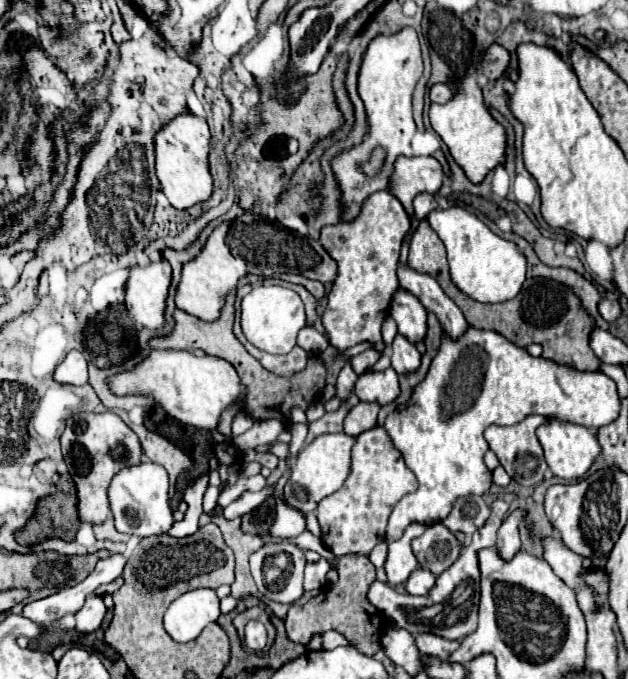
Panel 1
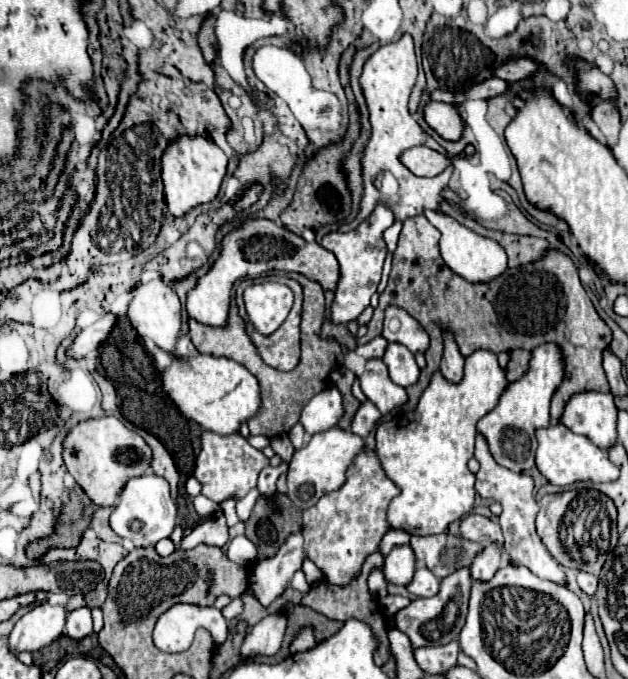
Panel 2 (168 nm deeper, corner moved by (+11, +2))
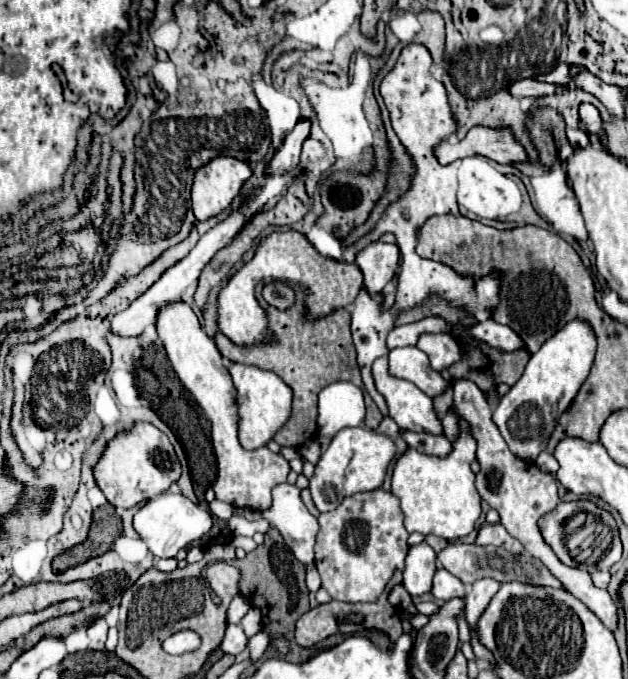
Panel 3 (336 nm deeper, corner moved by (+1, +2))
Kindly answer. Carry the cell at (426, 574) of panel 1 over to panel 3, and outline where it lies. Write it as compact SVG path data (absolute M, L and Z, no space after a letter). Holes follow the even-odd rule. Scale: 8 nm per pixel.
M437 569L435 579L433 579L433 589L431 593L439 599L439 601L451 601L455 597L463 599L465 597L465 585L455 579L455 575L451 575L447 569Z

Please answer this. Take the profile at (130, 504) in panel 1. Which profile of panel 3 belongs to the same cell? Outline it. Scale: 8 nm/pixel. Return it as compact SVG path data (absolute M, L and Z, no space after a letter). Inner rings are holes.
M163 493L147 501L137 511L133 519L133 527L157 559L161 557L169 559L169 557L177 557L177 553L189 547L193 541L199 541L213 527L213 517L209 515L209 511L203 511L199 505L195 505L193 501L189 501L179 493Z

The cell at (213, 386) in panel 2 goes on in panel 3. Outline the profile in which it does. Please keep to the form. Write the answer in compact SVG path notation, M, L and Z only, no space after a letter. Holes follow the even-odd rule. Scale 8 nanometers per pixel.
M229 363L229 373L237 387L237 399L239 399L239 417L241 417L239 419L239 441L245 449L265 447L291 417L293 391L273 371L265 371L253 365Z

